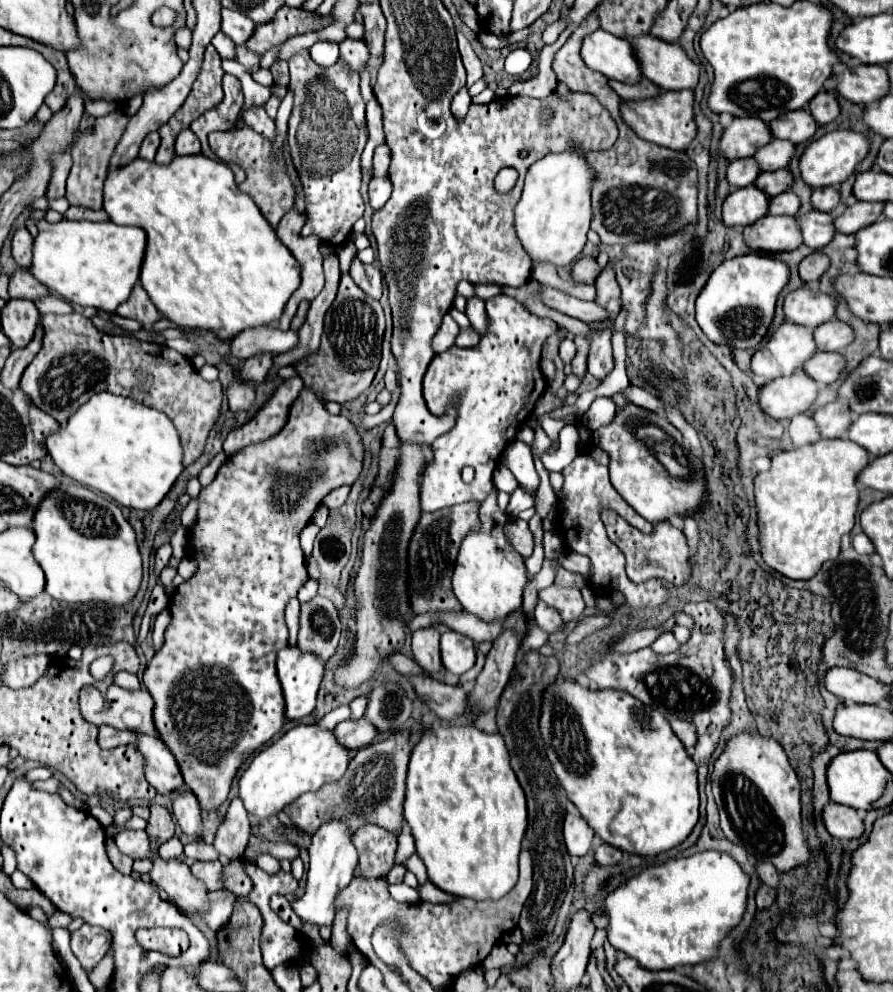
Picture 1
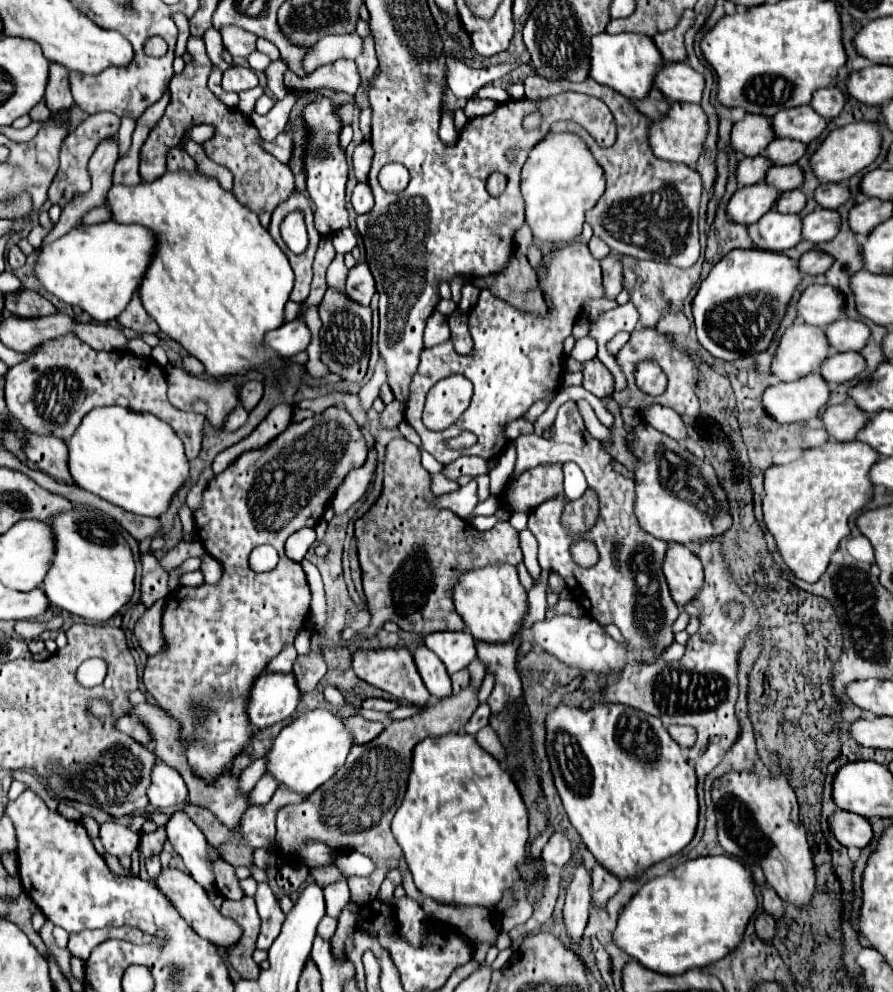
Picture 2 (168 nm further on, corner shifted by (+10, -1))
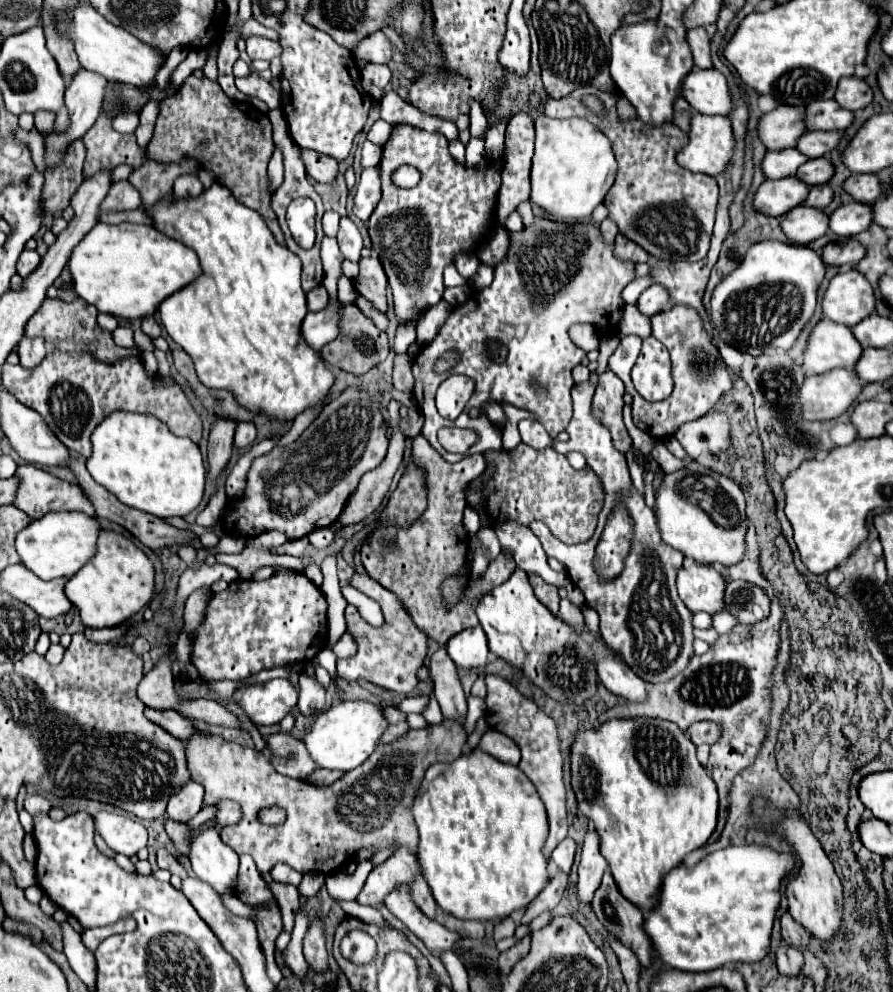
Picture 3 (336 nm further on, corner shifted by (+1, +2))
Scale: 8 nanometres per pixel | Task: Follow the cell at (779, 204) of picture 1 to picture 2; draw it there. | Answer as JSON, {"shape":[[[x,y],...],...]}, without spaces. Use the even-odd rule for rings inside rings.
{"shape":[[[795,189],[795,191],[785,191],[781,195],[781,199],[777,201],[777,211],[781,213],[799,213],[807,203],[807,197],[801,189]]]}

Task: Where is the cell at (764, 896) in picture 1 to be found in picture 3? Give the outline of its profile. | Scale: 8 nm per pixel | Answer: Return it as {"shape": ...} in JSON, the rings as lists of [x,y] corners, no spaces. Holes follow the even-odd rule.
{"shape":[[[782,940],[778,950],[776,950],[776,966],[778,966],[778,970],[784,976],[796,976],[800,972],[800,968],[802,968],[802,962],[804,962],[802,952],[796,946]]]}

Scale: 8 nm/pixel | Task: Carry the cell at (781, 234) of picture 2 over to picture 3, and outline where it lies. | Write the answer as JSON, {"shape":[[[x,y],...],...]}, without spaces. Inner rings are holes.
{"shape":[[[796,206],[788,214],[782,214],[782,232],[788,242],[808,246],[828,230],[828,216],[818,208]]]}

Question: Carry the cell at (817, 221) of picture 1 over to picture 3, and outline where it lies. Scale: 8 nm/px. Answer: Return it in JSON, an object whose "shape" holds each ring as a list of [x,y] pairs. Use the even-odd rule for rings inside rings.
{"shape":[[[850,202],[838,206],[830,214],[830,230],[836,236],[856,236],[872,224],[872,208],[868,204]]]}

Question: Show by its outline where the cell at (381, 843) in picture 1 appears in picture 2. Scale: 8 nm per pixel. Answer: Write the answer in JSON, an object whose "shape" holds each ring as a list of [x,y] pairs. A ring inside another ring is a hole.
{"shape":[[[335,865],[313,867],[313,869],[309,869],[309,873],[311,873],[313,881],[315,881],[317,885],[321,885],[321,887],[325,887],[325,885],[329,885],[329,883],[337,881],[337,877],[341,877],[341,871],[339,871]]]}

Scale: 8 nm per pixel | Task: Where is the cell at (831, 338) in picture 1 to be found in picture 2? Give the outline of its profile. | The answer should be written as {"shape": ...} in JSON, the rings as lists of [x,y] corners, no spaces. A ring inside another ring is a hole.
{"shape":[[[841,317],[839,321],[827,327],[827,337],[831,349],[837,351],[861,351],[869,341],[869,327],[863,321]]]}

